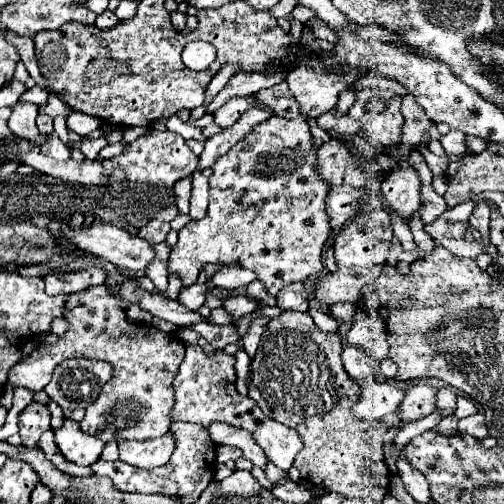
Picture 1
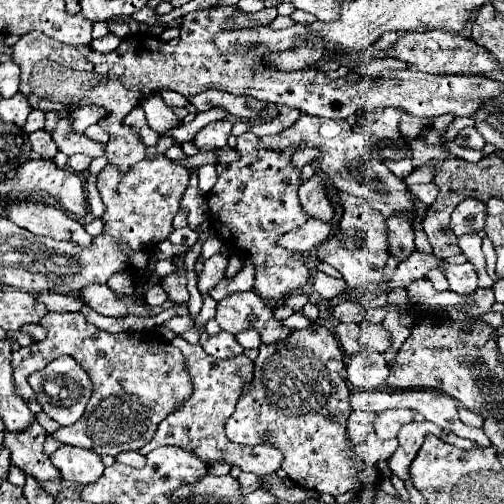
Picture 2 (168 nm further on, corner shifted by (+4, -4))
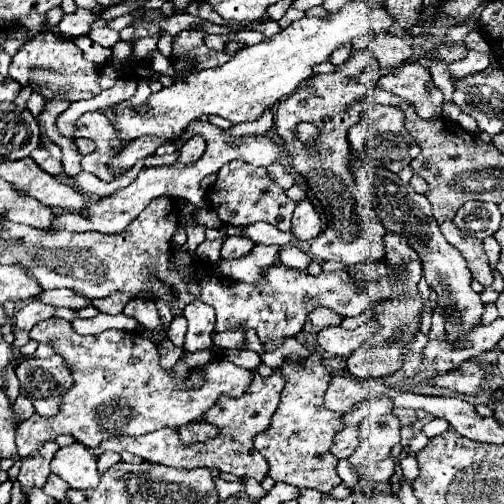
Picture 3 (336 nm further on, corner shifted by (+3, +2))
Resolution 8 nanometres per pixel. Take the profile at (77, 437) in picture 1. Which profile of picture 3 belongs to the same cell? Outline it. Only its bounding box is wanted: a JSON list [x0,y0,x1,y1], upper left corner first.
[51,442,99,490]

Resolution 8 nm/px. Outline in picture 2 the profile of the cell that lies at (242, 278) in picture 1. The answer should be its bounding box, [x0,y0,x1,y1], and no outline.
[198,254,228,292]

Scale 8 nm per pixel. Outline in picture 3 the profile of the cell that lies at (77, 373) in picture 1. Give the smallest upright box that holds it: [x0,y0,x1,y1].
[15,354,73,416]

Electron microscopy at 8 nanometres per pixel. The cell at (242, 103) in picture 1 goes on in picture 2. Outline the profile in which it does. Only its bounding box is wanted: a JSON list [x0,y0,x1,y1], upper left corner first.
[192,120,232,152]

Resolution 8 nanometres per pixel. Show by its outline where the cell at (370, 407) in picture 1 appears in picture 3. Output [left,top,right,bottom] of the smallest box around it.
[331,426,359,458]

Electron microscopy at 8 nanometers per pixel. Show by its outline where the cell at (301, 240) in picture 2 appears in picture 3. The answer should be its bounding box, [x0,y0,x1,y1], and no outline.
[225,222,295,246]

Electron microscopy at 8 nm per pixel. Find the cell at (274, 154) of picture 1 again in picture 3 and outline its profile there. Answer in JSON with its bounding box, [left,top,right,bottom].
[213,160,295,230]

